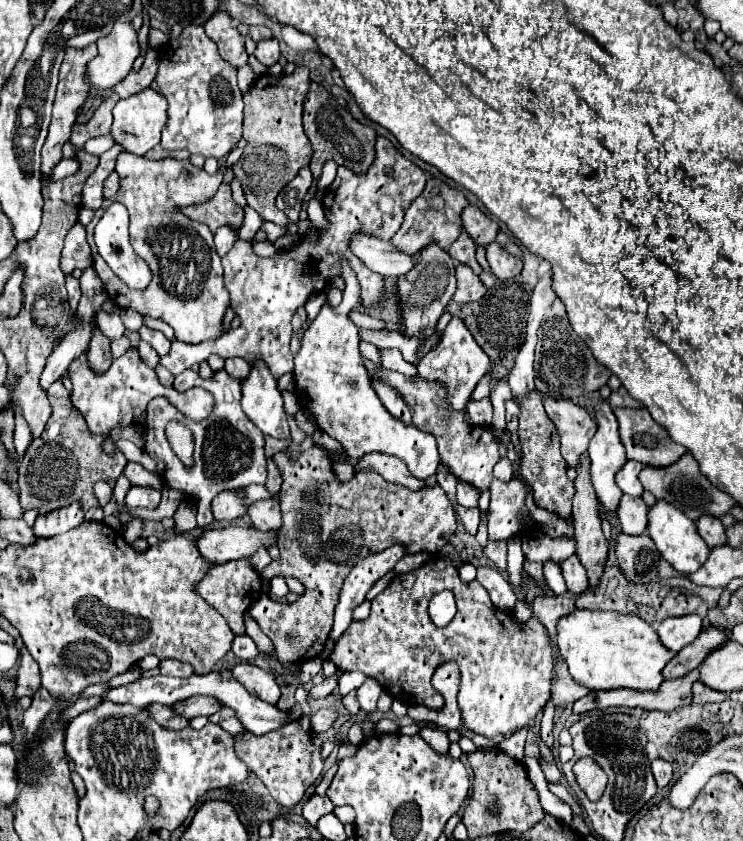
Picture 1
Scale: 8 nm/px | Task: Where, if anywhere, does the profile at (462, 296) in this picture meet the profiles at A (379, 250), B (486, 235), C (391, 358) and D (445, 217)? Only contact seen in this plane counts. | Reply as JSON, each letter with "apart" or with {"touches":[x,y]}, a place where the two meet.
{"A":"apart","B":"apart","C":"apart","D":"apart"}

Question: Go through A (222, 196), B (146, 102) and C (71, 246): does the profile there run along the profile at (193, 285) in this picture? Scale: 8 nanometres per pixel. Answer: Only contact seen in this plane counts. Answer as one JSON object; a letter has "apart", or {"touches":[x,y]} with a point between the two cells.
{"A":{"touches":[198,203]},"B":{"touches":[133,153]},"C":{"touches":[89,245]}}

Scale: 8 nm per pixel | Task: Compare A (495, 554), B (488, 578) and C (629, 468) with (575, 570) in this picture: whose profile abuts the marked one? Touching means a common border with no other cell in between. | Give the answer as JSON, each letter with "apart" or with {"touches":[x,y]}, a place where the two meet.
{"A":"apart","B":"apart","C":"apart"}

